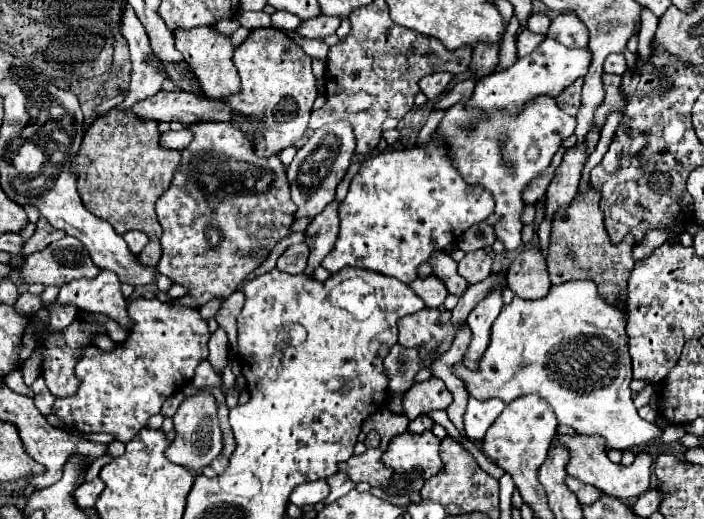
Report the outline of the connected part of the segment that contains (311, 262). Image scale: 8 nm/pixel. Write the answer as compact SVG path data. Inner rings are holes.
M332 200L332 204L328 204L320 216L316 216L312 220L312 224L306 230L306 244L310 246L310 258L308 258L308 266L304 270L306 276L312 276L314 268L320 266L320 262L324 260L324 256L332 250L334 240L338 236L338 226L340 226L340 218L338 218L338 200Z

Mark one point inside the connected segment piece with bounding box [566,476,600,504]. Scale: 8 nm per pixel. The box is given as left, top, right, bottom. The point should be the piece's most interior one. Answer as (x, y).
(587, 494)

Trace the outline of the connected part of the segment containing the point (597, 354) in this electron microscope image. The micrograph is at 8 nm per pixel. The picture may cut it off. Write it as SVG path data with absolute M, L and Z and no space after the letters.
M570 280L560 286L552 286L548 296L540 300L514 298L508 306L502 306L502 312L494 320L490 344L478 360L478 368L470 370L464 366L464 360L460 360L452 366L452 370L460 380L464 380L470 396L478 400L496 396L508 404L518 396L538 394L550 404L560 424L572 426L580 434L600 434L606 438L608 448L626 450L634 446L650 446L662 436L662 430L654 422L640 418L632 402L632 364L624 316L618 308L598 296L596 284L590 280Z

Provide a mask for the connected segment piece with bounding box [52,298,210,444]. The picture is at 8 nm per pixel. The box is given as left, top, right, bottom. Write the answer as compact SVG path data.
M140 298L128 306L128 318L132 320L132 328L128 330L128 338L122 344L116 344L114 350L104 352L98 346L84 346L78 364L74 366L76 378L80 378L78 390L68 398L56 398L52 406L52 414L62 420L66 426L74 426L80 432L106 432L114 436L114 440L130 442L150 420L150 416L158 414L164 400L172 396L176 390L186 386L194 376L194 368L200 360L208 356L208 324L200 318L198 310L184 306L168 306L160 300Z

